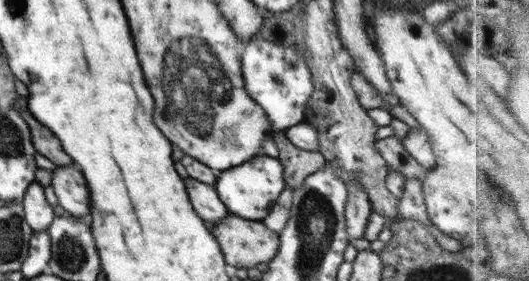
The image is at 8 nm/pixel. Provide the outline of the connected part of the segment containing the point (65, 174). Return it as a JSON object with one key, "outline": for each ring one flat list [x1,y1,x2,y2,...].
{"outline":[[74,165,59,166,51,171,51,174,51,185,61,208,73,216,83,216,87,219,91,212,91,197,82,172]]}

